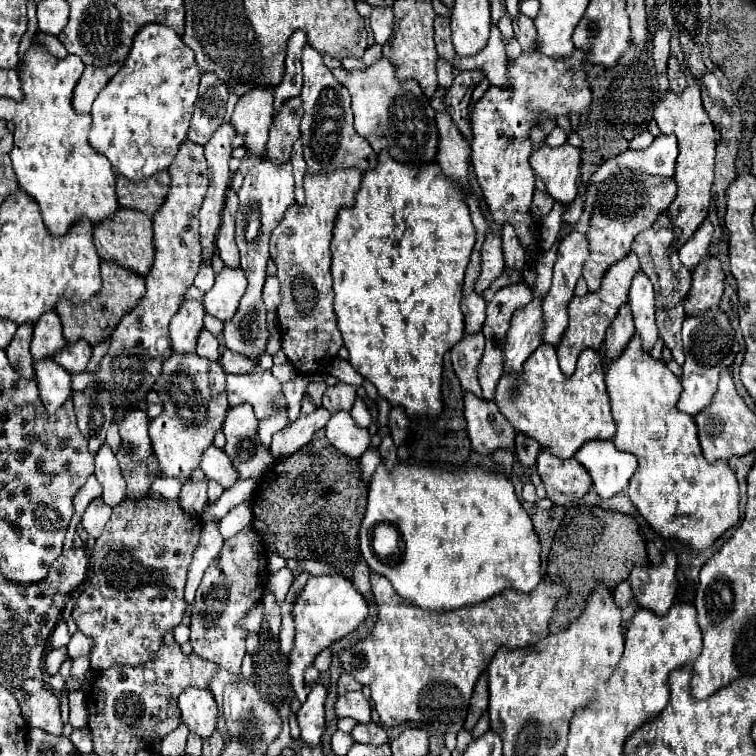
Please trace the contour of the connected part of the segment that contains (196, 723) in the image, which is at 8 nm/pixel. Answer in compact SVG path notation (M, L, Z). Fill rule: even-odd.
M196 687L184 689L180 697L180 711L182 711L182 721L190 727L192 733L200 735L202 739L216 729L218 705L210 691Z

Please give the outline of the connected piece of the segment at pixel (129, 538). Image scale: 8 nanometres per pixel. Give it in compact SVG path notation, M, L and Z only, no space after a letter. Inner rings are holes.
M128 499L114 507L110 521L96 539L88 563L88 583L72 613L78 629L92 641L92 669L140 665L154 659L162 635L184 619L186 573L200 535L200 517L182 511L176 499Z

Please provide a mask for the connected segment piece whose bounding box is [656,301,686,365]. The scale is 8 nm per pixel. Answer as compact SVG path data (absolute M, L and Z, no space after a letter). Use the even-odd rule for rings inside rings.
M682 301L670 309L656 311L656 323L660 329L660 337L664 339L666 347L672 351L674 361L678 361L680 365L684 363L684 351L682 351L682 339L680 339L680 329L682 329L684 319L686 319L686 311L684 311Z

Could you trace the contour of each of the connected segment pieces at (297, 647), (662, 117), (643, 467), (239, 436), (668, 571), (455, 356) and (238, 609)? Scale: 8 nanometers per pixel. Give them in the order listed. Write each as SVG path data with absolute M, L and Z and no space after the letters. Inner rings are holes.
M328 573L328 575L318 575L318 577L308 577L304 589L296 597L292 605L292 619L294 619L294 647L288 655L288 673L292 679L292 687L296 697L303 704L308 697L308 687L304 683L304 671L314 663L316 655L330 647L334 641L346 637L352 633L368 615L368 603L366 599L354 589L352 581L338 575L338 573Z
M690 85L682 93L666 91L662 99L658 101L654 109L654 119L662 133L672 133L678 137L678 159L676 159L676 173L674 181L678 185L678 195L668 207L670 219L676 227L682 229L680 237L676 239L676 247L684 245L698 225L708 215L710 205L710 189L714 181L714 155L716 155L716 137L714 137L714 125L704 111L702 97L700 97L700 85Z
M634 335L628 341L628 345L622 349L622 353L616 359L602 357L602 361L604 361L606 385L608 385L608 393L612 401L612 415L618 427L612 441L618 449L630 451L638 459L638 469L630 477L628 497L632 499L638 513L662 537L676 537L694 549L712 547L712 543L720 535L724 535L730 527L734 527L740 517L738 515L740 489L738 489L736 475L728 467L726 461L706 463L700 443L698 443L694 417L678 411L676 407L682 393L680 379L666 367L664 361L654 359L650 353L642 349L642 341L638 339L638 335Z
M250 405L230 409L222 431L226 435L224 453L236 467L238 479L258 479L274 465L270 449L258 439L258 419Z
M666 551L660 565L636 565L632 569L628 581L640 607L650 609L656 615L664 615L670 609L678 589L676 567L676 555L672 551Z
M482 331L478 333L468 333L464 335L450 351L452 357L452 367L462 383L464 391L470 391L474 395L482 395L478 379L476 379L476 369L480 365L484 353L484 335Z
M253 525L226 539L222 551L204 573L204 579L196 591L196 603L192 605L190 613L190 643L194 653L236 675L240 673L240 663L246 653L244 639L248 633L240 627L240 619L262 599L264 585L270 574L267 552L264 551L261 533Z

